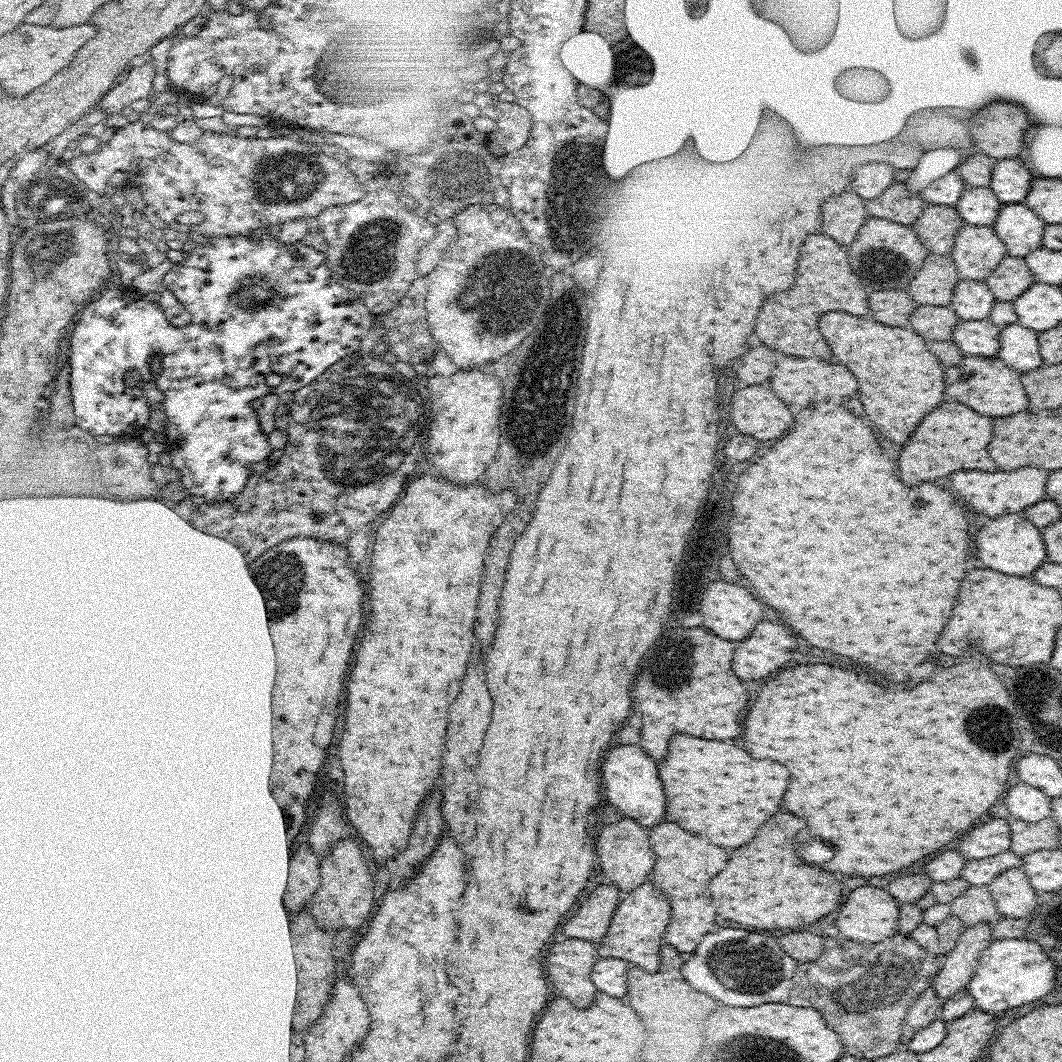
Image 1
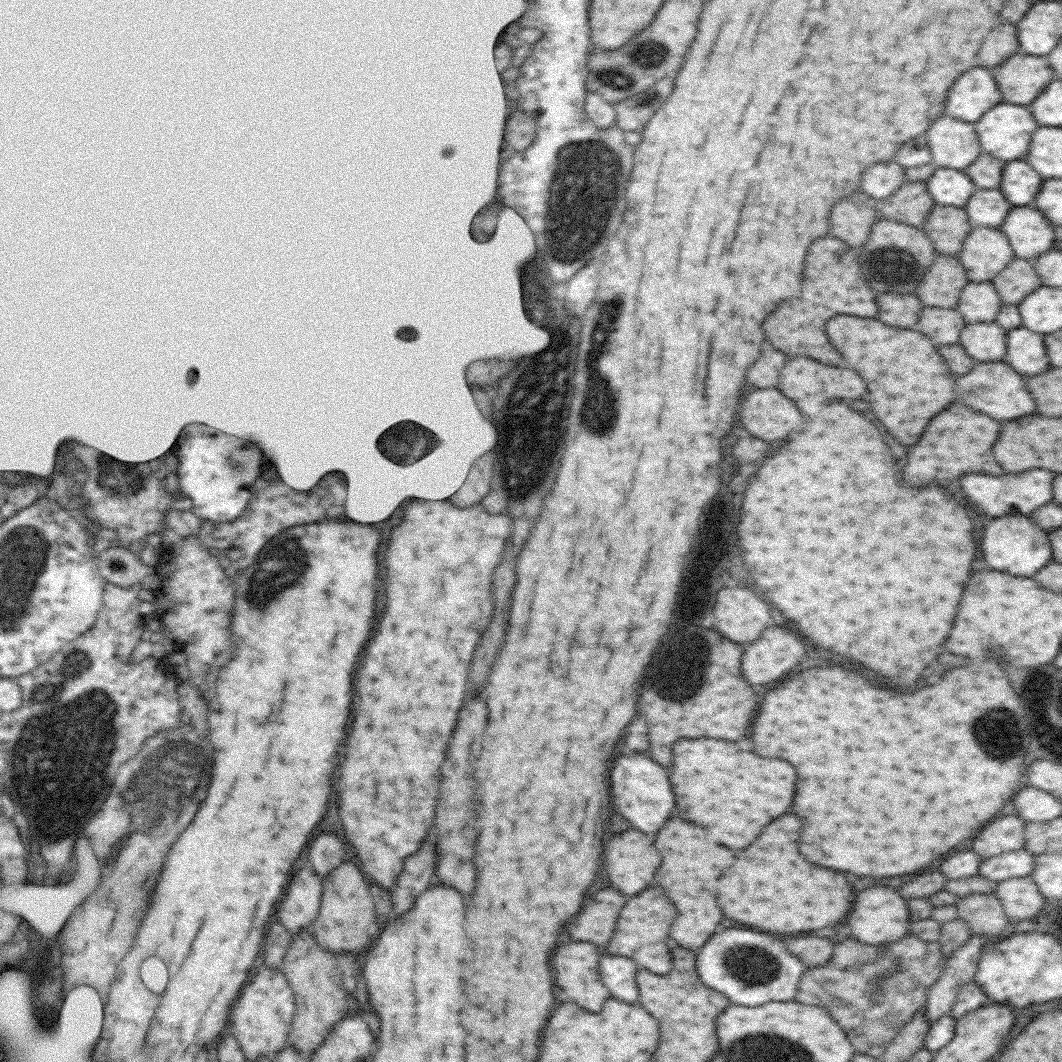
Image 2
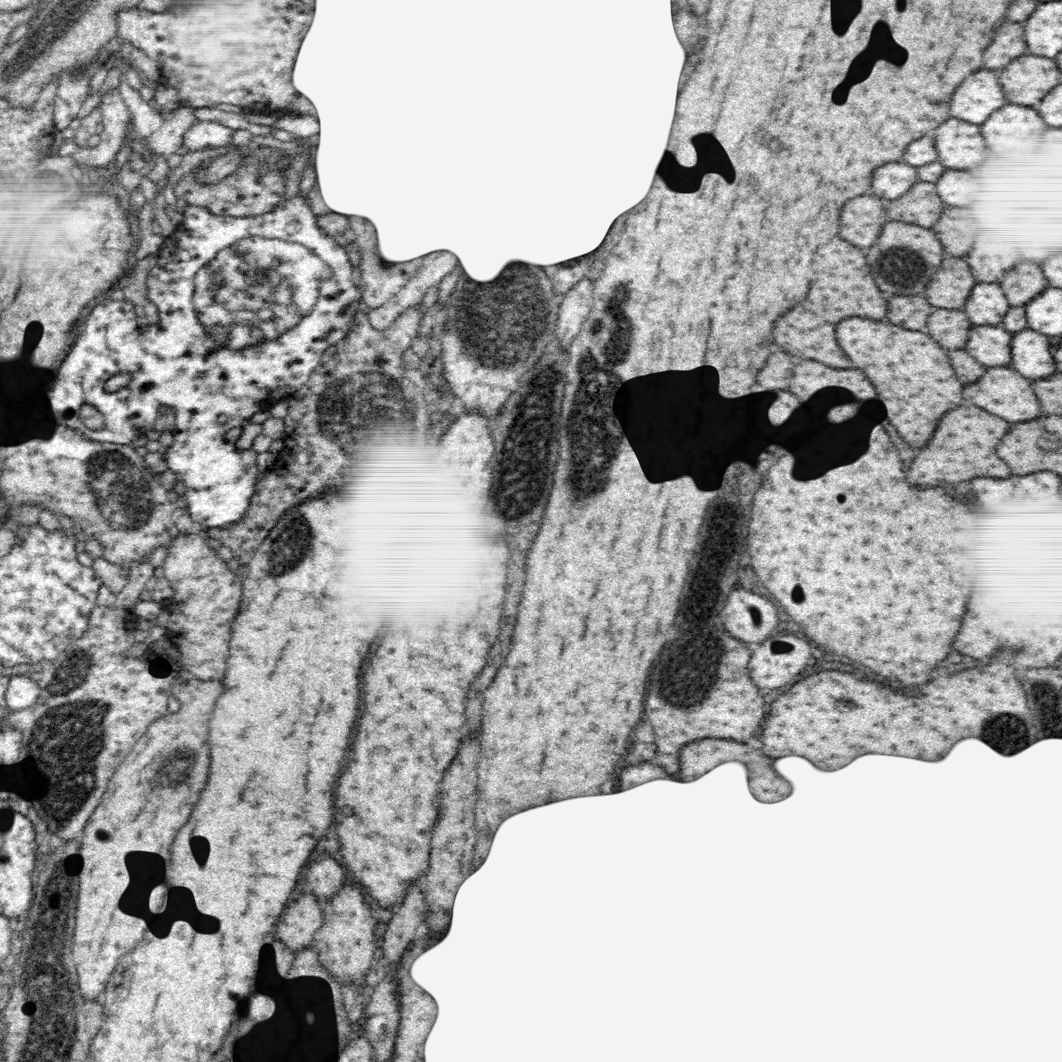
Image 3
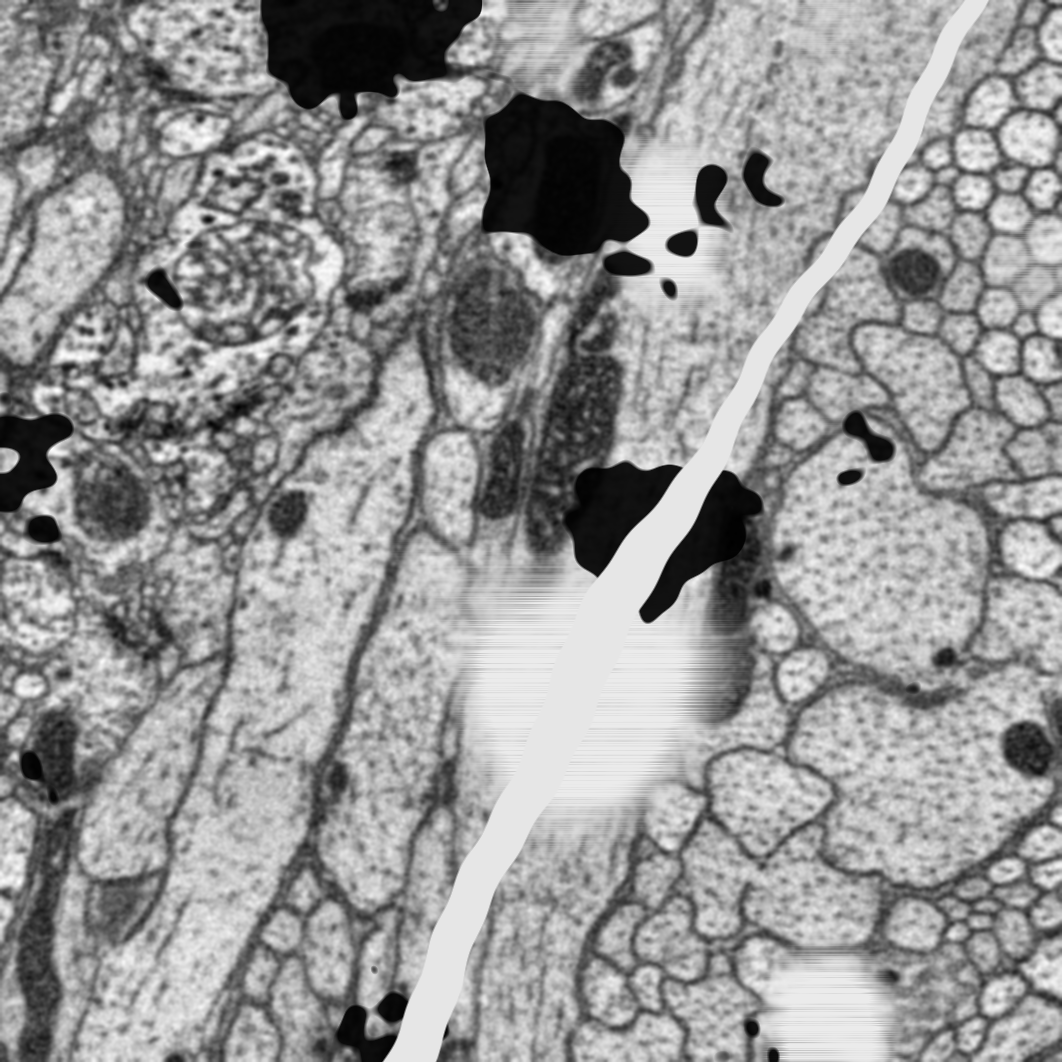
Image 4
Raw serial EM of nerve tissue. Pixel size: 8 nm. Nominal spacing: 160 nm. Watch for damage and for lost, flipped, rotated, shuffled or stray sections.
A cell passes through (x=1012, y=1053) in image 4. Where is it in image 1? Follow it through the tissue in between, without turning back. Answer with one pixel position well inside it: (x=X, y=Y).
(x=965, y=1040)

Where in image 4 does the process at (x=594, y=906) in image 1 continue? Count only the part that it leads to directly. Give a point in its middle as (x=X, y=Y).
(x=614, y=938)

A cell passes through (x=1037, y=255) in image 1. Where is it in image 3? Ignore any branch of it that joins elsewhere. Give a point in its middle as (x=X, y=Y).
(x=1061, y=271)

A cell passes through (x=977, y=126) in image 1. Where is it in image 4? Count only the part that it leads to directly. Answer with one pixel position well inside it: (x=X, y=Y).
(x=1030, y=137)

